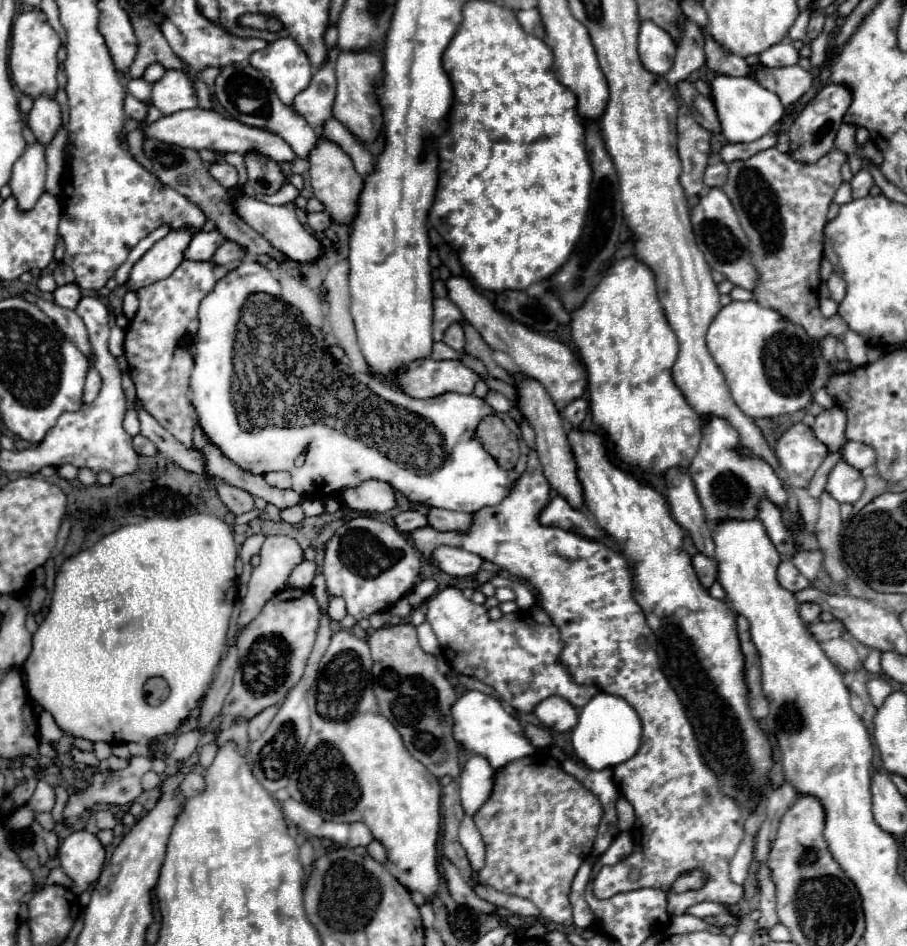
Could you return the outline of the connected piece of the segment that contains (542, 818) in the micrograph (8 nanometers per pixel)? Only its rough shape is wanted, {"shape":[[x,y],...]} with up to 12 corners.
{"shape":[[535,753],[477,811],[477,881],[573,925],[603,809]]}

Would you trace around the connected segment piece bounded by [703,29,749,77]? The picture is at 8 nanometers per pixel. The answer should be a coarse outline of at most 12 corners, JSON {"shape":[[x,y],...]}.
{"shape":[[705,29],[709,69],[745,77],[745,59],[725,51]]}

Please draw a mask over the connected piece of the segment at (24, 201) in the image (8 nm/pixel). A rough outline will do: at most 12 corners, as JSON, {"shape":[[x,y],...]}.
{"shape":[[45,145],[25,147],[9,181],[19,209],[45,191]]}

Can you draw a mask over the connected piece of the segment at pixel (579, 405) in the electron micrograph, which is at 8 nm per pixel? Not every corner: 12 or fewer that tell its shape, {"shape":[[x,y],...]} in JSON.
{"shape":[[583,397],[565,407],[563,417],[571,427],[579,427],[589,411]]}

